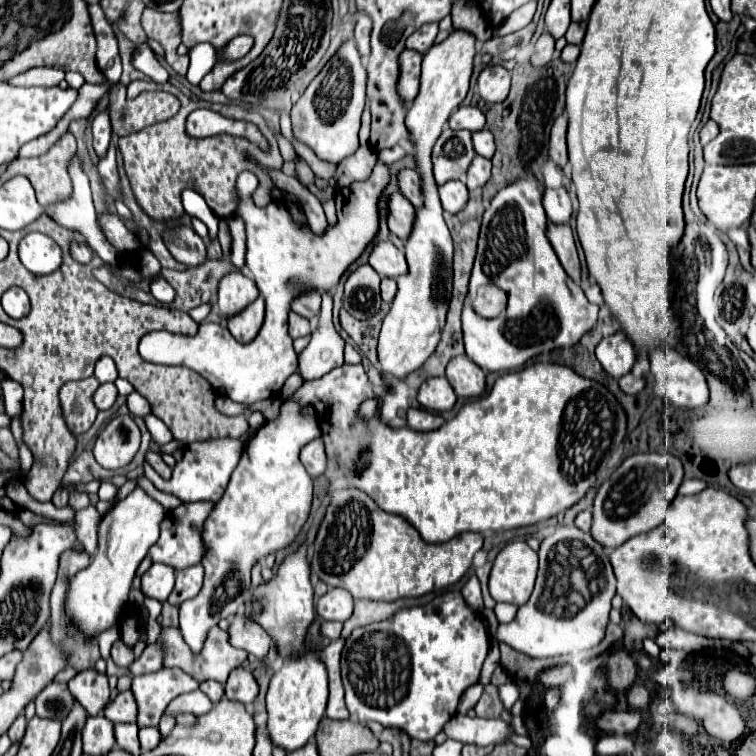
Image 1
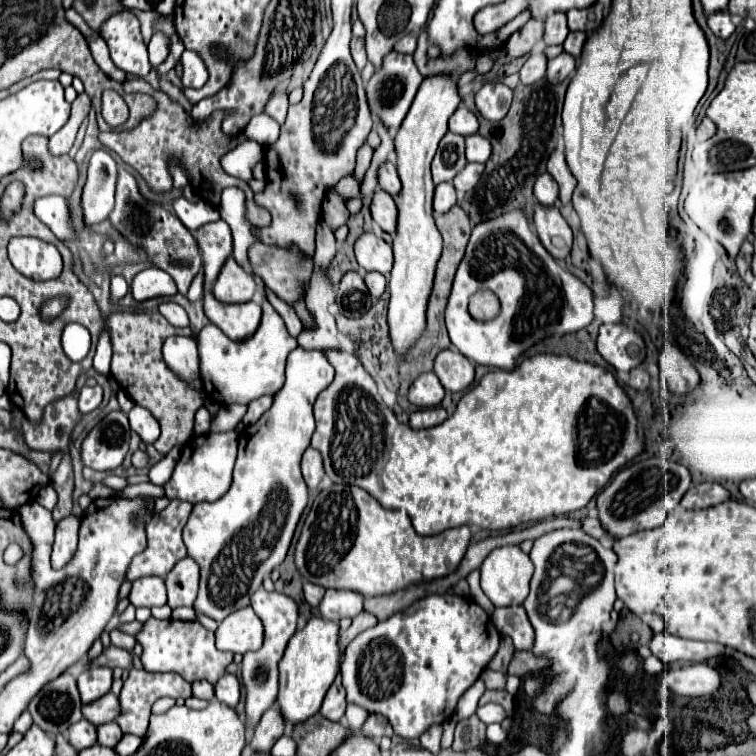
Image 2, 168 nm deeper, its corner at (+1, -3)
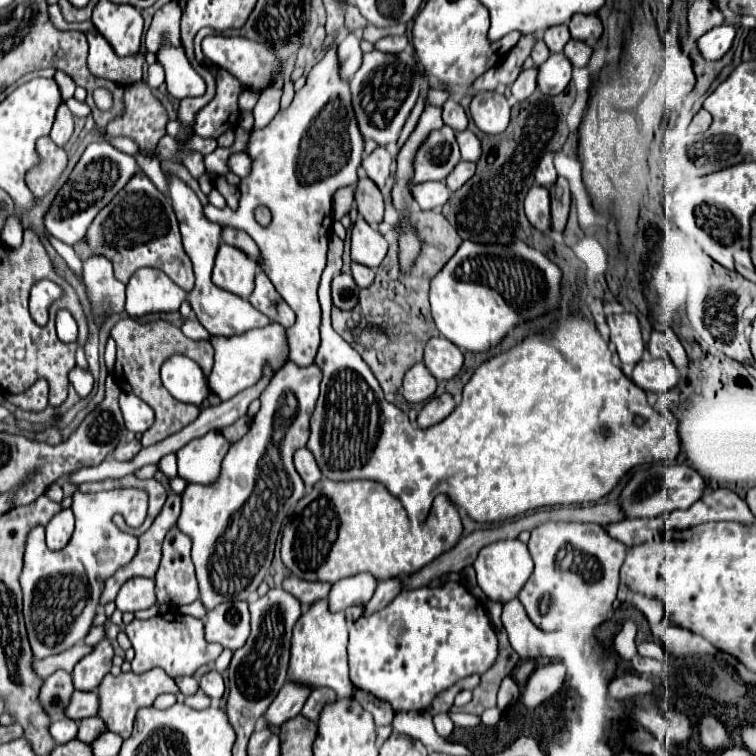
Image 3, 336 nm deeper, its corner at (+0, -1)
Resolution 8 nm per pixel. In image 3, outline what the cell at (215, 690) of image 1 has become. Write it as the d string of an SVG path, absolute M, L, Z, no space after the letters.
M177 677L175 681L177 681L177 685L185 697L195 695L199 691L199 681L195 677Z

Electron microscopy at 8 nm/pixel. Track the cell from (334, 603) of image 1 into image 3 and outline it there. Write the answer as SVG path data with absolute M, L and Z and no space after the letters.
M365 573L333 583L329 593L329 611L345 611L353 605L365 605L373 597L375 587L375 577Z

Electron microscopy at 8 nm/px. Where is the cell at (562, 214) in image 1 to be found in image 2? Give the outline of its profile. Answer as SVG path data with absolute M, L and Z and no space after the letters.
M548 173L540 175L536 179L536 183L534 183L534 195L544 205L556 205L556 201L558 201L558 185L556 185L554 177L550 177Z

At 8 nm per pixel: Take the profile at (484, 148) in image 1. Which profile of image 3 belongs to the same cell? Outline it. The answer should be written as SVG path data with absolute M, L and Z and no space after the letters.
M469 129L457 133L457 143L461 149L461 157L465 161L479 161L483 149L481 149L481 141L475 137L475 133L471 133Z

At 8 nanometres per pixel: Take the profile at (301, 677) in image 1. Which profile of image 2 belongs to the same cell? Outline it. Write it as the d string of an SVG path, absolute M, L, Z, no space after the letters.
M312 617L304 629L296 631L288 641L286 653L280 661L280 691L278 705L288 725L302 723L304 719L318 713L322 699L340 671L342 651L338 647L338 623L322 617Z

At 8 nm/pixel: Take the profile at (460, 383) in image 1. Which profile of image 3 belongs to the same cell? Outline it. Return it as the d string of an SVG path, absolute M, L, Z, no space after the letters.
M433 337L425 347L425 365L439 381L453 379L463 369L463 353L445 337Z

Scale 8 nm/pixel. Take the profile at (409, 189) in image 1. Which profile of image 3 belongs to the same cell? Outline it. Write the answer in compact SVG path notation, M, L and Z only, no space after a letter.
M377 147L369 157L363 159L363 169L367 171L367 177L375 181L381 191L387 191L385 183L391 175L391 161L391 155L383 147Z

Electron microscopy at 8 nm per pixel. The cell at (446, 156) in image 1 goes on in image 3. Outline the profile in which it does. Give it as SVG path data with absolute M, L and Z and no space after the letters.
M443 127L431 133L431 139L423 143L419 157L415 157L415 183L445 181L447 175L461 161L455 131Z

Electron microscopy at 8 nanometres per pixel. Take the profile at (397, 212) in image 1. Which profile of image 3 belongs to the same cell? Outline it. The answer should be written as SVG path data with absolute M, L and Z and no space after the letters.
M363 175L359 177L355 199L357 199L359 213L365 217L369 225L379 225L383 221L383 213L385 213L383 195L369 177L363 177Z

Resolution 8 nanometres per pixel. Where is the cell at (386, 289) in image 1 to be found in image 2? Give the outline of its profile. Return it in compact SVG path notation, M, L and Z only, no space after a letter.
M374 271L364 275L364 283L366 283L366 287L374 299L378 299L386 289L386 277L380 273L374 273Z

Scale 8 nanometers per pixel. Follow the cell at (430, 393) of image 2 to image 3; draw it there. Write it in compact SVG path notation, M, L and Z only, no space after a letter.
M419 363L413 365L403 379L403 397L409 403L423 403L433 397L437 391L437 379L429 373L429 369Z

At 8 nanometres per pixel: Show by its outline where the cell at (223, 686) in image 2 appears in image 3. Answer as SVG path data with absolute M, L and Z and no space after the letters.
M211 671L211 673L203 675L199 685L201 685L201 689L203 689L213 701L219 701L219 699L223 697L223 693L225 693L225 681L223 681L221 673L217 673L217 671Z

